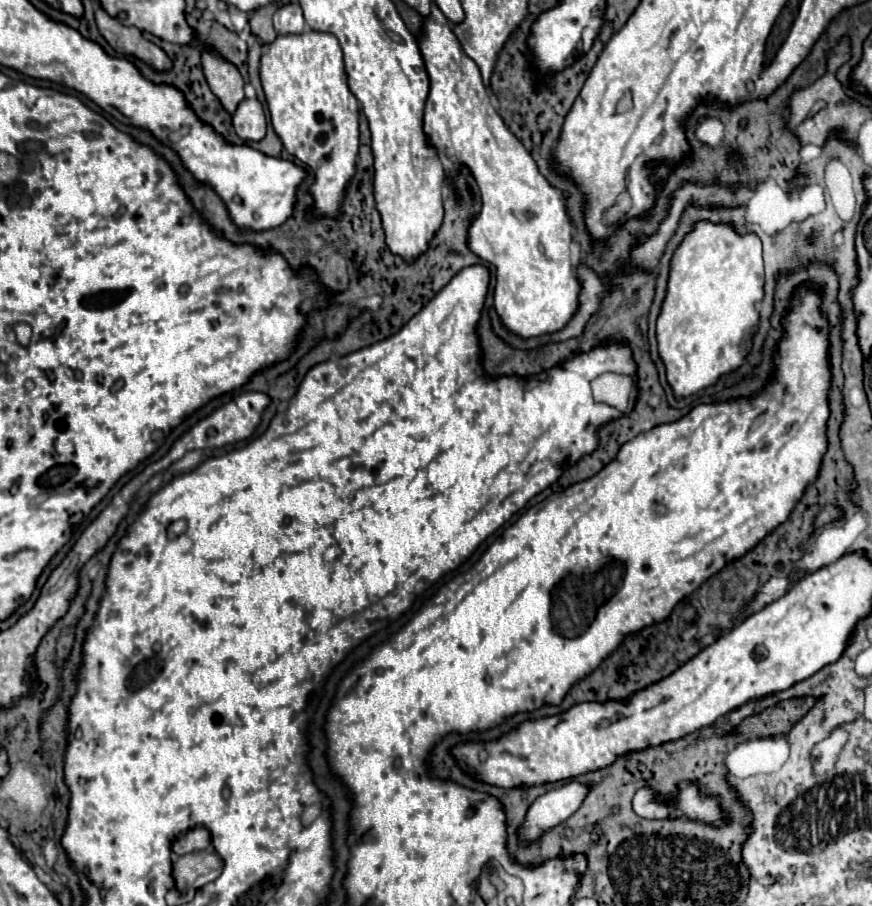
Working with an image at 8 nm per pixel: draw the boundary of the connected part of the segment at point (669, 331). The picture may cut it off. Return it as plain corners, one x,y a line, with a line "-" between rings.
696,221
670,259
668,289
656,321
658,353
666,367
668,385
676,401
712,387
720,377
740,369
752,353
752,339
760,325
760,301
764,299
762,243
756,233
738,233
732,223

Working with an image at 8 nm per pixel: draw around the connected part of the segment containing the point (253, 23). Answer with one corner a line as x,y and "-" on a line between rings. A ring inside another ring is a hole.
262,7
258,9
252,17
250,17
250,27
252,27
252,33
264,43
264,45
270,45
274,43
274,39
278,37
274,27
272,27
272,15
274,15
276,7

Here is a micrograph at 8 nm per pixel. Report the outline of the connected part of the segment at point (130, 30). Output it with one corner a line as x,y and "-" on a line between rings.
104,9
96,11
96,25
102,37
116,53
142,59
156,71
172,69
172,59
168,59
168,55
164,55
164,51
158,45
144,39
136,27
122,25
120,21
112,19

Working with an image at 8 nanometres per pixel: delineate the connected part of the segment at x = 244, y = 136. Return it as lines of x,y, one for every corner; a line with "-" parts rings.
244,99
232,115
232,121
242,141
262,141
266,135
266,119
258,99

